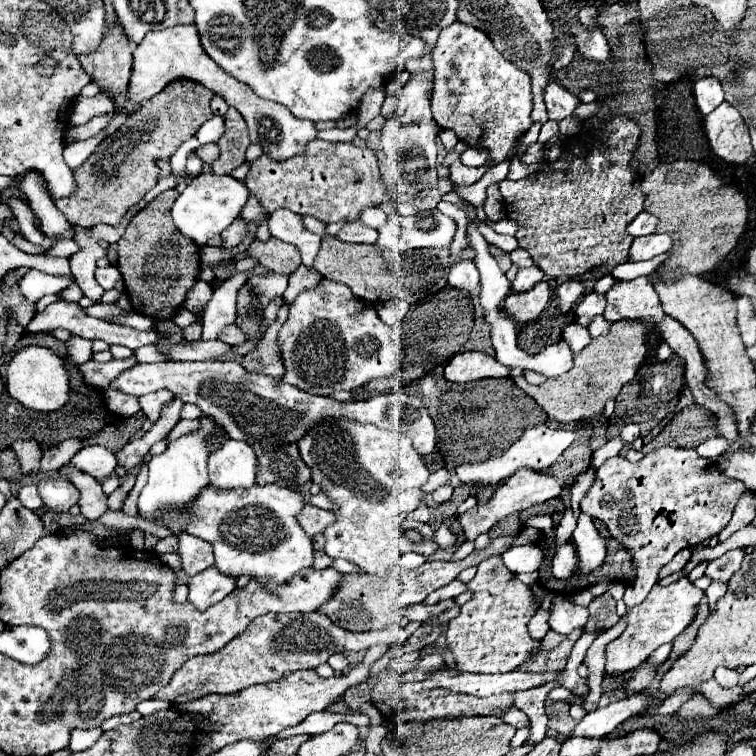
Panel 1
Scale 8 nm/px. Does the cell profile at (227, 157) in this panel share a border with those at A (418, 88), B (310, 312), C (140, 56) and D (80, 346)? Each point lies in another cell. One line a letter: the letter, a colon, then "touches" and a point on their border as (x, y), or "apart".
A: apart
B: apart
C: touches (244, 121)
D: apart

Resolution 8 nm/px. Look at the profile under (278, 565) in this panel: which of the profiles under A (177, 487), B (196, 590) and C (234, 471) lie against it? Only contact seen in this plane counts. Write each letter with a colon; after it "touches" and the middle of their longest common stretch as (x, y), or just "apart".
A: touches (193, 509)
B: touches (223, 573)
C: touches (231, 489)

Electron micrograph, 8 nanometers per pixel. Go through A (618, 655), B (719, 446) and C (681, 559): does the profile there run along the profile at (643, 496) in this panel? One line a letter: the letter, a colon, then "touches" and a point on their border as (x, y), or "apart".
A: touches (645, 597)
B: touches (703, 457)
C: touches (671, 559)

